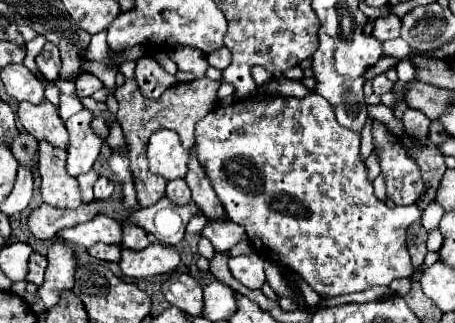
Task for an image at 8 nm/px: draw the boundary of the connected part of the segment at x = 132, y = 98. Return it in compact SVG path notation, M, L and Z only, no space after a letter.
M126 79L122 87L116 89L116 99L120 103L118 109L118 121L124 129L124 137L126 143L130 145L130 167L132 167L132 175L134 175L134 185L136 185L136 195L142 207L154 205L156 201L160 201L164 197L164 187L166 187L166 179L156 177L154 173L148 171L148 163L146 163L146 145L148 139L154 131L166 127L178 133L180 141L184 143L186 149L190 149L194 145L194 125L212 109L216 109L218 105L218 91L220 83L212 81L212 79L198 79L198 81L190 81L190 83L176 83L172 85L158 101L150 101L146 97L142 97L136 79Z

